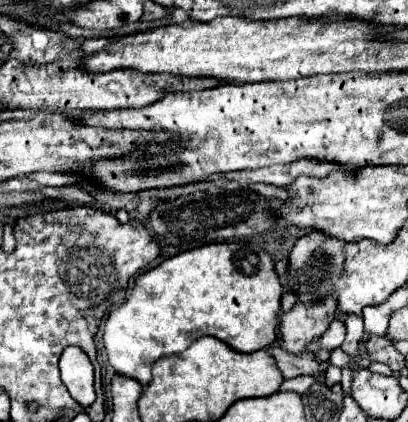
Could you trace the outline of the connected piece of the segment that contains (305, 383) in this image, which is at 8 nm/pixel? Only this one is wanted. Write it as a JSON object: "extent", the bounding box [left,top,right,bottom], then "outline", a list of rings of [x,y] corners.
{"extent":[280,376,316,392],"outline":[[[296,376],[296,378],[292,378],[292,380],[284,380],[282,386],[280,386],[280,390],[306,392],[306,390],[314,384],[314,380],[316,380],[316,378],[312,378],[312,376]]]}

